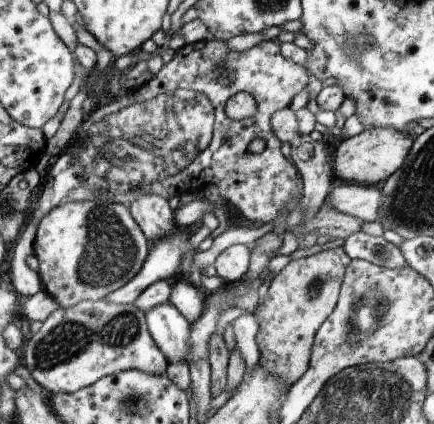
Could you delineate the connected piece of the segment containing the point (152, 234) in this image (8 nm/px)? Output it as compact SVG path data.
M138 192L136 196L128 208L143 234L153 242L170 234L174 228L175 213L168 200L153 193Z

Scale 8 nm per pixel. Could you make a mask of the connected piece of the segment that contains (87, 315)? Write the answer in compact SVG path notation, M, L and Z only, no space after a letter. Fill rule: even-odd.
M100 299L86 300L75 307L54 310L42 328L24 346L24 366L36 383L52 393L74 393L102 378L129 369L160 375L166 373L166 356L147 328L146 312L133 303L117 304Z

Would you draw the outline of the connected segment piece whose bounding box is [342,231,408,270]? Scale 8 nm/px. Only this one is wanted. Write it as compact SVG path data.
M363 231L348 236L342 247L351 259L363 259L382 268L393 270L408 266L395 244L383 237L369 236Z

